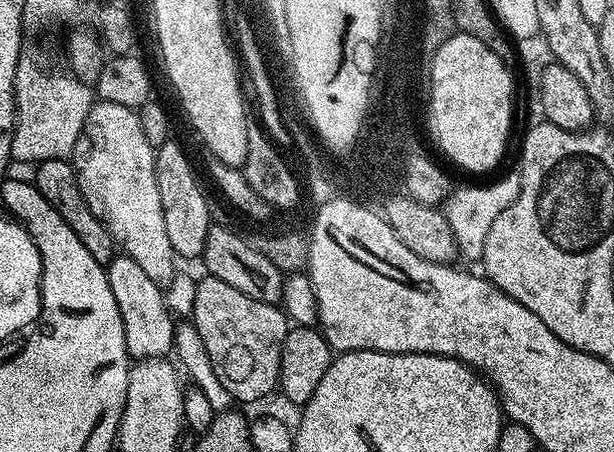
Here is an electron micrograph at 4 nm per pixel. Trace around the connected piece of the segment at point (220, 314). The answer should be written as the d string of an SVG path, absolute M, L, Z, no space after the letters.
M211 274L204 278L193 291L191 322L207 347L215 375L238 404L267 398L279 387L283 341L291 330L289 320L280 306L255 301Z

